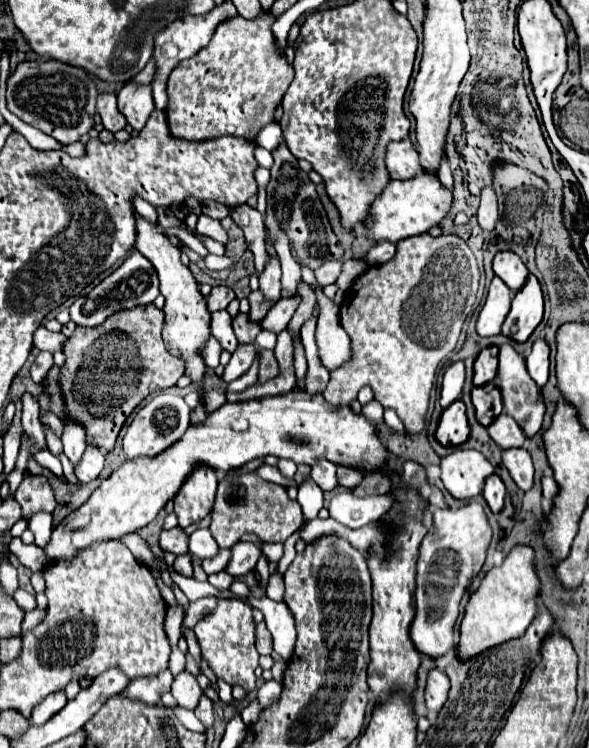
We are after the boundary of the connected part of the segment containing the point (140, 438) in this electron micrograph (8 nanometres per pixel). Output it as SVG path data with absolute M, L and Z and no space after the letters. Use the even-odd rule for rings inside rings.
M156 394L154 398L146 400L144 406L136 412L132 424L126 430L126 436L122 440L124 454L128 460L134 460L138 456L156 456L164 452L164 448L172 446L190 426L190 406L184 402L182 396L174 394Z

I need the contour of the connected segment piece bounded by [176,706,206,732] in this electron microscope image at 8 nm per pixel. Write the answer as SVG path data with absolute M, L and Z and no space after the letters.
M176 708L176 716L178 716L178 720L188 728L188 730L192 730L192 732L206 732L206 728L204 728L204 724L200 724L200 720L194 716L194 712L192 710L184 710L184 708Z

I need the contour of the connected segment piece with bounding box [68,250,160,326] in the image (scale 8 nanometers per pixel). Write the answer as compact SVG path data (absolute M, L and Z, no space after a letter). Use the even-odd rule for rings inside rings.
M136 250L128 254L128 258L122 262L120 268L116 268L108 278L104 278L88 296L78 298L70 308L70 320L80 324L80 326L98 326L102 324L108 316L114 312L126 310L126 308L136 308L154 302L154 298L160 294L158 290L158 276L152 264Z

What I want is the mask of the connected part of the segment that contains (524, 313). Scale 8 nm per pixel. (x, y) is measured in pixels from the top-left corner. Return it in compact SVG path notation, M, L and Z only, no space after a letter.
M528 276L528 282L522 290L516 292L512 308L504 320L502 334L514 342L526 342L534 328L540 324L544 312L542 290L534 276Z

